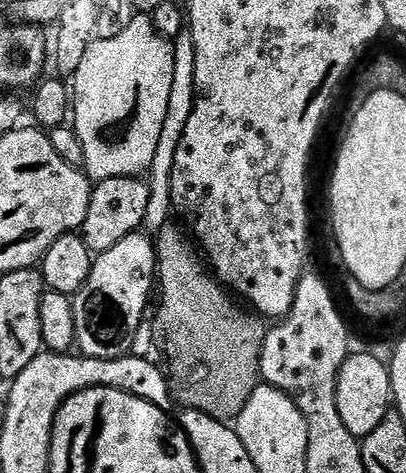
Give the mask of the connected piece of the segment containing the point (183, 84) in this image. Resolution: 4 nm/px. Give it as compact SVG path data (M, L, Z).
M181 33L175 39L174 85L170 92L170 108L166 108L166 120L162 123L162 136L158 139L158 148L154 151L152 169L148 178L150 188L150 205L146 208L144 226L155 232L169 225L173 217L172 189L170 180L174 172L174 156L178 153L178 144L182 144L182 132L186 132L186 124L190 121L190 112L194 112L196 89L194 88L194 40L191 33Z

